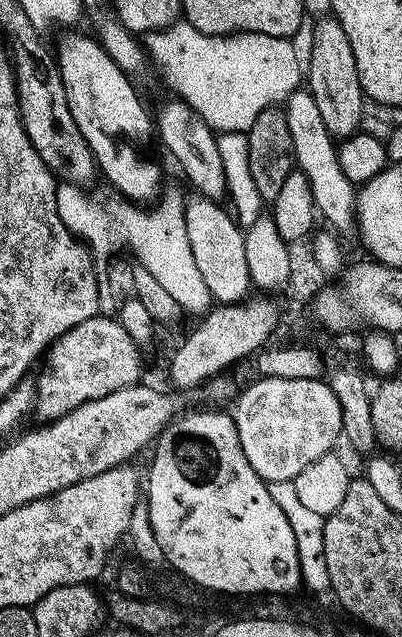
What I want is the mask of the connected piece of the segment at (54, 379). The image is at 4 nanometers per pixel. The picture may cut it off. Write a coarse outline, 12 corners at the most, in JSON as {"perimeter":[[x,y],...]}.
{"perimeter":[[118,317],[51,343],[34,417],[56,422],[140,381]]}

